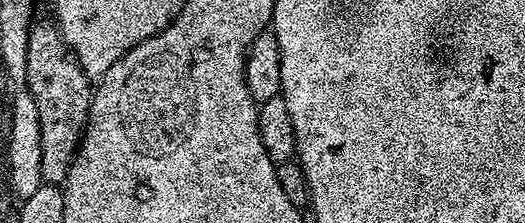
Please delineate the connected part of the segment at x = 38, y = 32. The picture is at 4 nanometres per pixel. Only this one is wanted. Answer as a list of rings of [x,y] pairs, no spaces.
[[[35,23],[30,30],[27,60],[27,86],[40,112],[40,134],[43,135],[43,178],[47,185],[65,185],[66,175],[74,161],[86,119],[90,117],[92,80],[80,66],[74,51],[62,40],[53,23]]]

